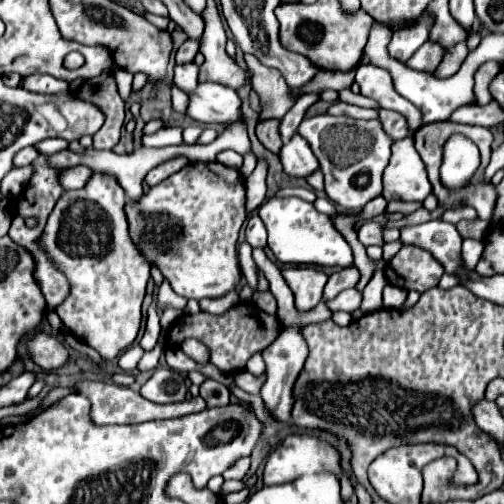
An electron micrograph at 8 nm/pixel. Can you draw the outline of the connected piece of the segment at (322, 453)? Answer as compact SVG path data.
M289 434L283 444L271 452L268 456L267 464L265 464L265 472L263 472L263 480L265 484L283 484L283 482L291 482L303 474L311 474L311 472L335 472L339 474L341 480L341 492L343 498L347 500L353 492L351 482L341 474L341 466L339 466L339 454L335 452L335 448L331 448L329 444L323 444L319 438L315 436L301 436L301 434Z

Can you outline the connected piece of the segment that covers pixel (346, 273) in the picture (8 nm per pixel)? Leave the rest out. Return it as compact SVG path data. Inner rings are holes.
M355 266L331 274L331 276L329 276L329 282L327 282L327 286L325 286L325 296L323 296L323 300L329 302L329 300L333 300L339 292L343 292L343 290L347 290L347 288L355 288L357 282L359 282L359 278L361 278L361 276L359 276L359 270L357 270Z

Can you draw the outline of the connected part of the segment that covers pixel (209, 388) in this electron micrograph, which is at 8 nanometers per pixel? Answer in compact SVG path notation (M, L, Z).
M205 380L201 386L199 386L199 394L201 394L201 398L207 402L207 406L211 408L211 406L223 406L223 404L229 404L229 390L223 386L223 384L219 384L219 382L215 382L215 380Z

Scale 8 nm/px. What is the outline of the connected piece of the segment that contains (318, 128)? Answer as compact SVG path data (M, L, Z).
M317 114L305 118L297 132L309 142L317 156L325 176L325 192L337 206L357 212L369 200L381 196L379 190L383 190L383 186L379 186L379 178L387 166L387 158L391 156L389 148L393 140L379 122L357 122L349 116Z

